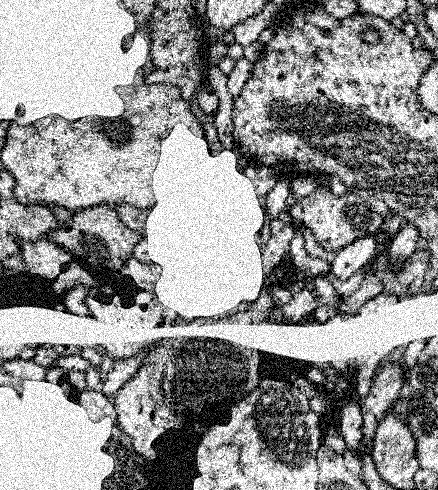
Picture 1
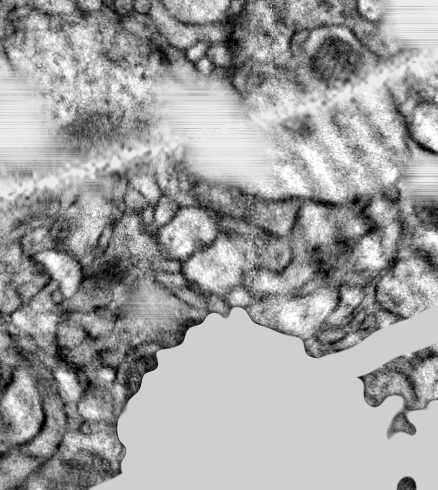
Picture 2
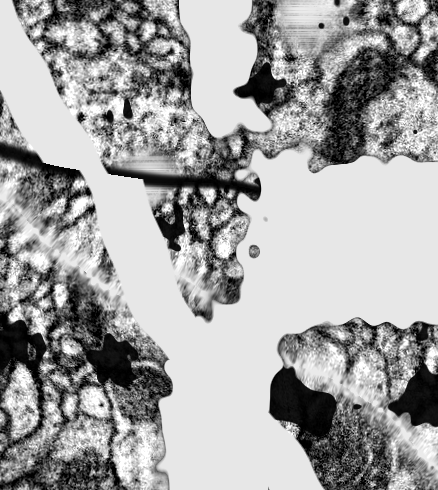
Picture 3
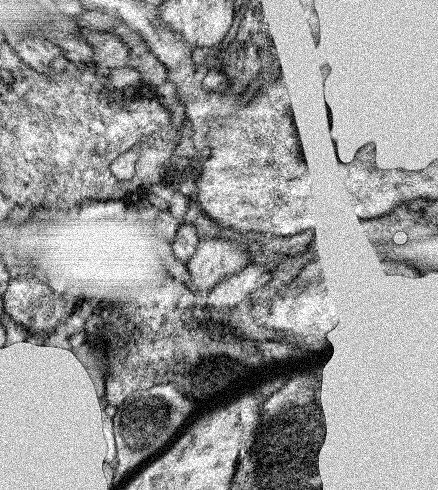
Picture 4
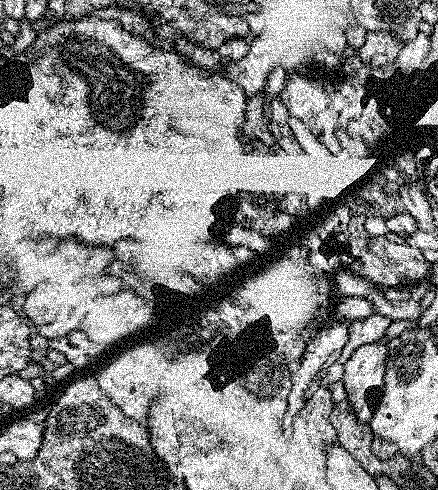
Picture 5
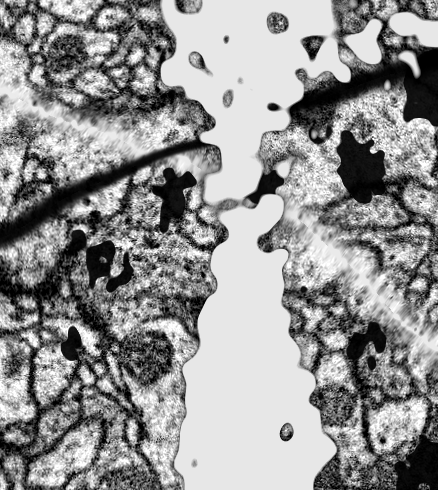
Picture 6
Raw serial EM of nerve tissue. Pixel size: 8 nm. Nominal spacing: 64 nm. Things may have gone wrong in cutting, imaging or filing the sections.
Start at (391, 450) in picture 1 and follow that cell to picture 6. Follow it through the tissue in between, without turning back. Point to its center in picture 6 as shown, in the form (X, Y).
(53, 366)

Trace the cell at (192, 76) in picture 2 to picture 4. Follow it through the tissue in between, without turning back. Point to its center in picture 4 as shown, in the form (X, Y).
(166, 93)

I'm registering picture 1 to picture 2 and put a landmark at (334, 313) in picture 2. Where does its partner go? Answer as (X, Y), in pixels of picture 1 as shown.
(88, 308)

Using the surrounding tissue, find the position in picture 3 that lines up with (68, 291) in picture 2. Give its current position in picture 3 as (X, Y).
(58, 298)

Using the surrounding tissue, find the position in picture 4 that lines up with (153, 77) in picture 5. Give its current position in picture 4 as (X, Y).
(280, 105)

